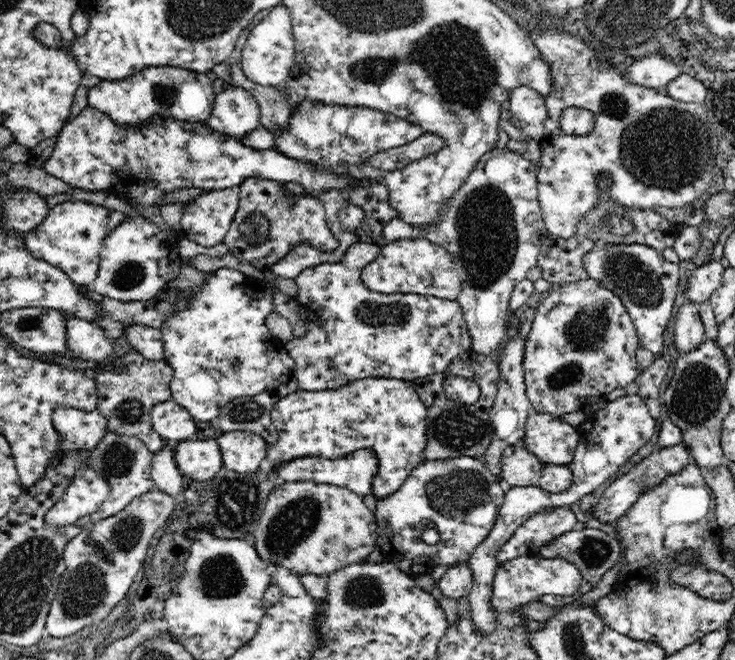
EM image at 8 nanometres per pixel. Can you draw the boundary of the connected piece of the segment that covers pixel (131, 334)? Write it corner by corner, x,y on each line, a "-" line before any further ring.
130,325
125,330
125,339
134,352
140,353
148,360
165,360
162,331
144,325

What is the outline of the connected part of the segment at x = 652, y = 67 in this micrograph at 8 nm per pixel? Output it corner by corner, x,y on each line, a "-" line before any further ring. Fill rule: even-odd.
651,54
630,66
626,76
631,85
659,91
682,74
679,66
673,64
671,60
664,58
661,54

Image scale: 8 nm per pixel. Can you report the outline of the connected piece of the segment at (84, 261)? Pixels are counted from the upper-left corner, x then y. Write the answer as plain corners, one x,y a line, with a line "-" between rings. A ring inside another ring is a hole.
79,200
56,205
40,226
24,234
24,245
34,258
56,266
80,287
89,287
97,277
103,242
110,232
109,212
103,206

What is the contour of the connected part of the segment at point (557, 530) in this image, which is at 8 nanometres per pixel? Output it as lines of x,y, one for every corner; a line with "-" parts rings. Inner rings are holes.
569,506
544,508
522,523
499,548
495,558
499,564
504,564
514,558
536,557
542,546
574,530
576,523
576,516

